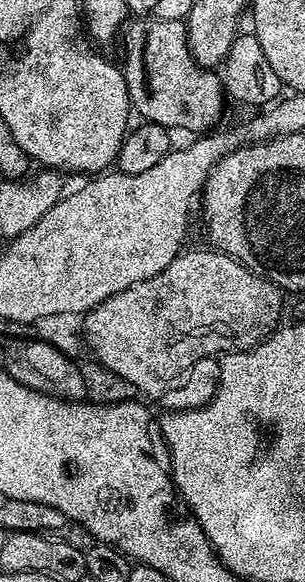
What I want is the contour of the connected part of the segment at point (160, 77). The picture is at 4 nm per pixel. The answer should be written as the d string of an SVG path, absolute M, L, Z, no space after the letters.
M152 18L130 23L131 30L143 34L143 50L131 46L123 54L121 66L128 75L134 76L133 82L139 85L133 94L133 110L140 119L161 124L168 131L192 130L199 136L211 132L220 125L223 118L223 98L225 91L220 75L214 69L196 66L187 47L187 23L178 18Z

